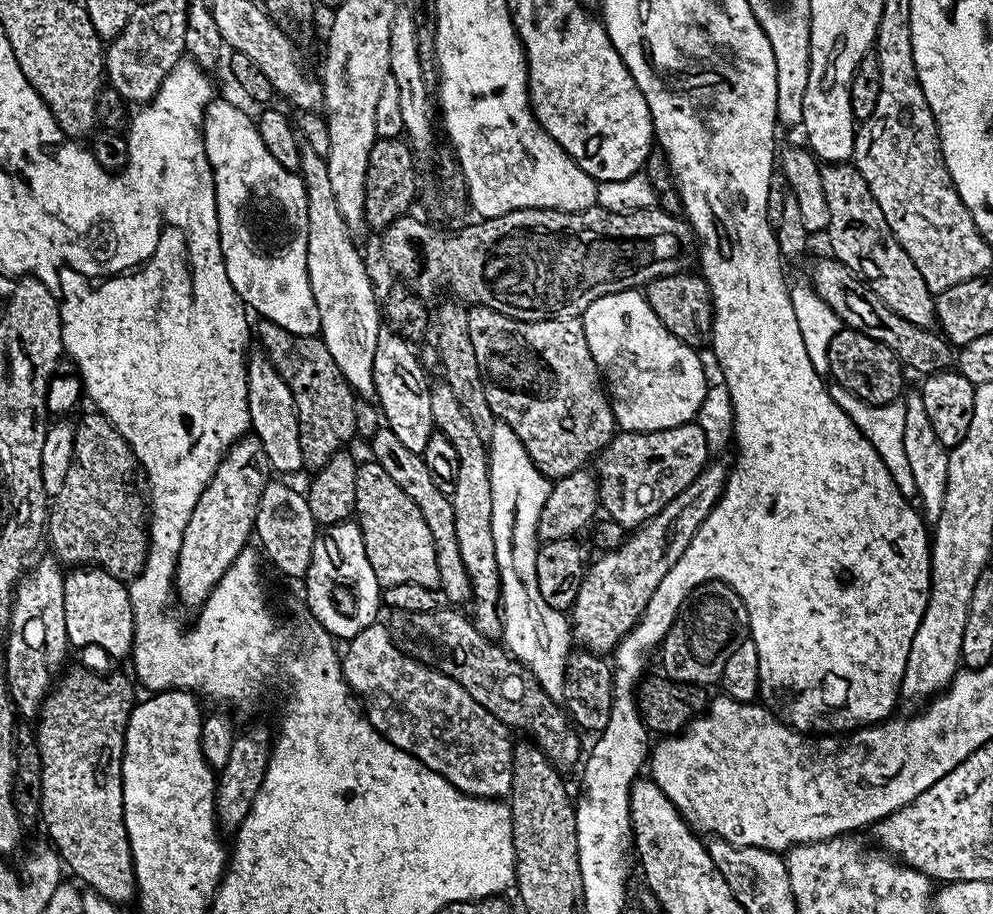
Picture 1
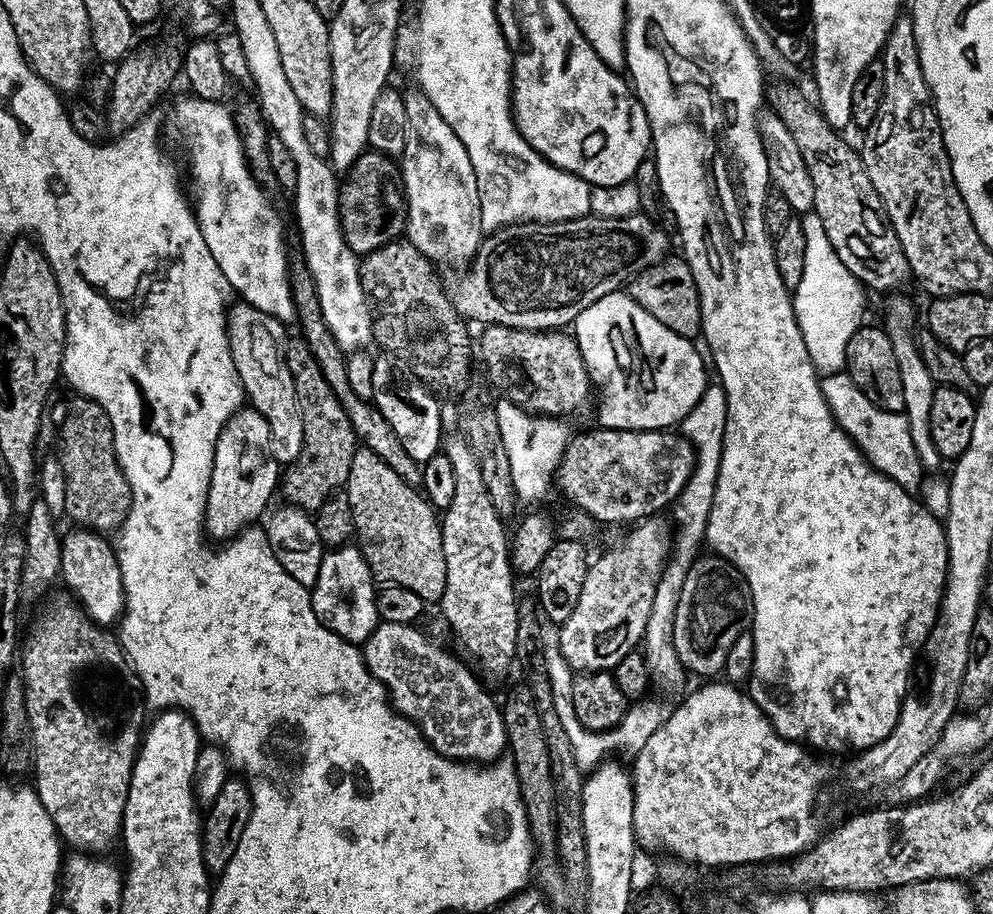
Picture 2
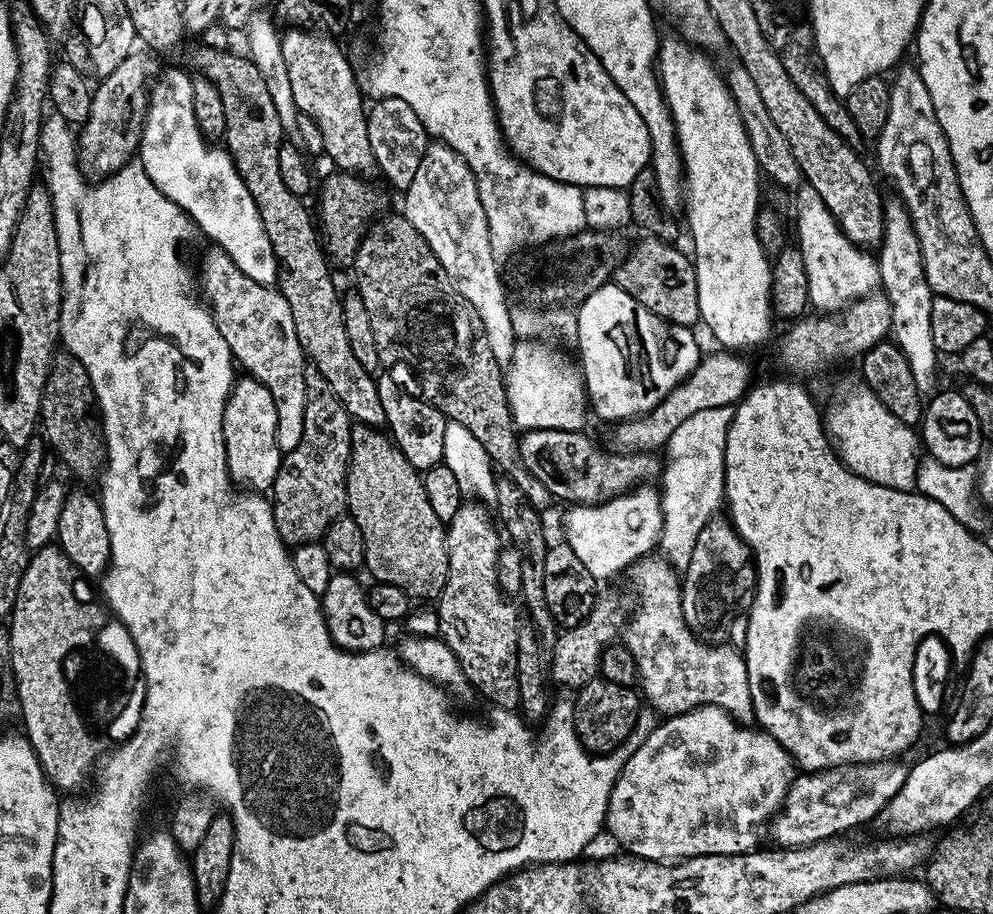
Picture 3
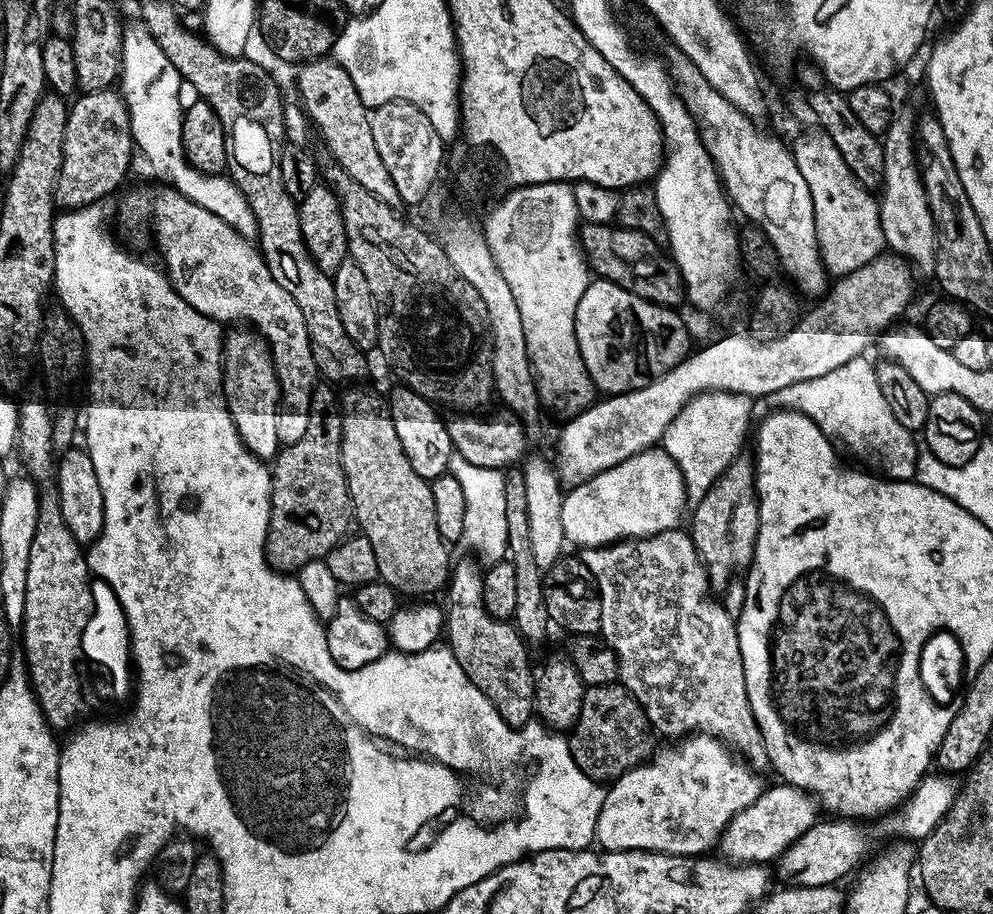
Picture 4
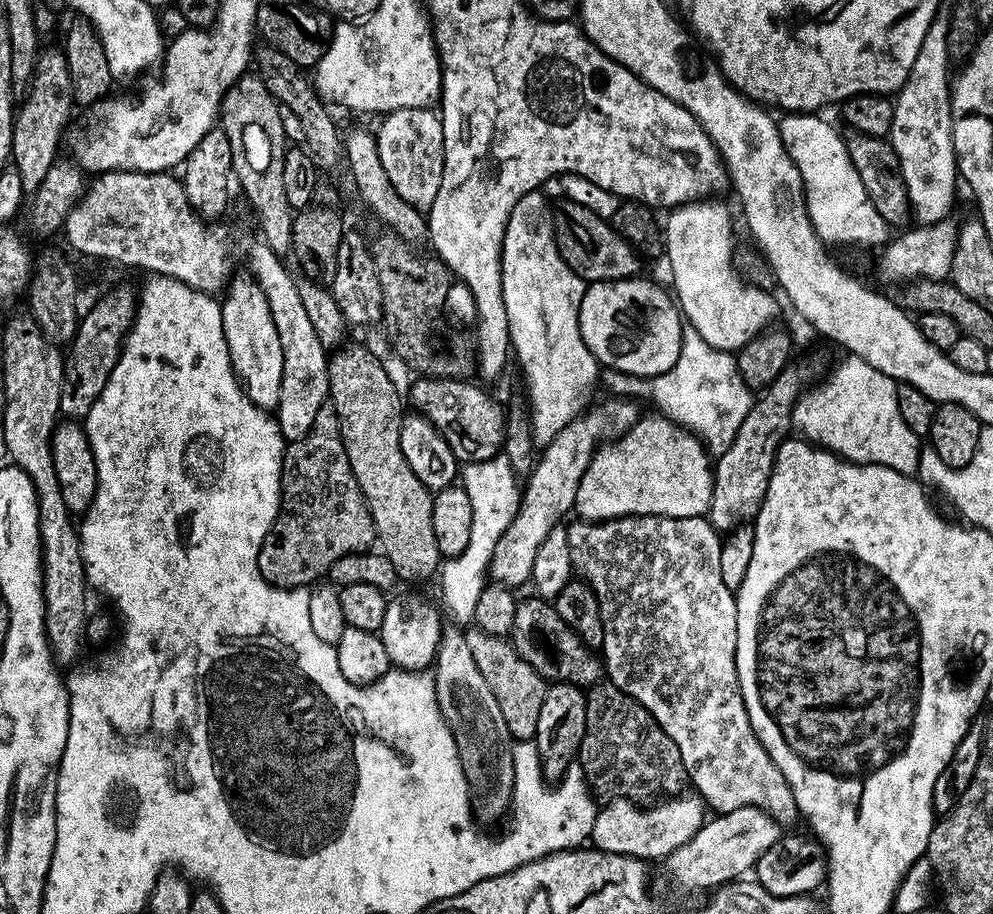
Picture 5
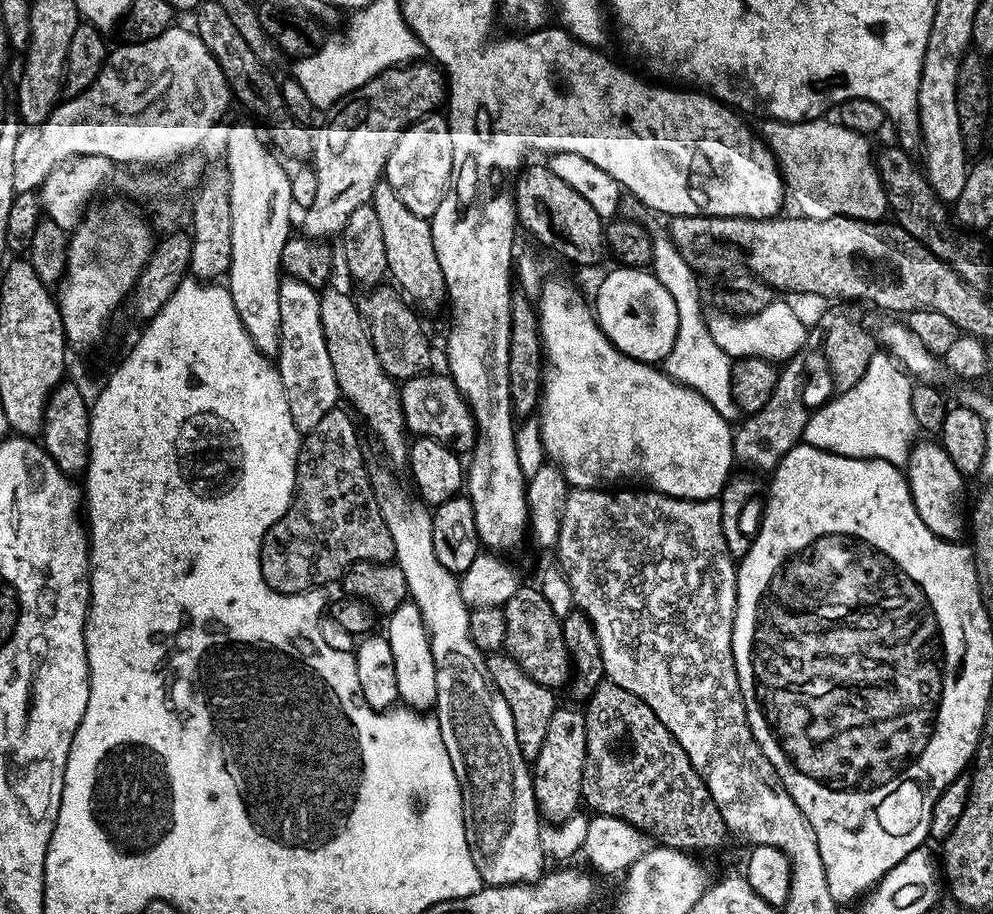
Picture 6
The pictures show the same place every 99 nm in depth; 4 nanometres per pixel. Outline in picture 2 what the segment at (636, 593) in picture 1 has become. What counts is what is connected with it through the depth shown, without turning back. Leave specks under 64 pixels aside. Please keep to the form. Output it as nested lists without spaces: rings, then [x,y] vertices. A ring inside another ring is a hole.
[[[657,514],[639,521],[617,548],[589,563],[582,594],[578,594],[578,606],[574,606],[574,614],[558,628],[562,658],[566,658],[573,673],[607,672],[622,662],[626,654],[637,651],[643,641],[660,575],[672,555],[674,528],[664,518]]]

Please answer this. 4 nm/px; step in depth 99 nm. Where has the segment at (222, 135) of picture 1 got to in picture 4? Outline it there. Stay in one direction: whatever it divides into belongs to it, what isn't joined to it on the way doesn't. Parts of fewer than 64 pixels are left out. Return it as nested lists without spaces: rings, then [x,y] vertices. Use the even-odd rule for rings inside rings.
[[[142,22],[128,24],[122,38],[120,51],[120,75],[118,88],[129,110],[130,126],[135,147],[144,155],[152,172],[173,192],[182,194],[190,202],[202,206],[222,222],[235,228],[245,238],[255,237],[256,219],[238,186],[227,175],[208,176],[199,172],[184,157],[182,122],[184,108],[180,104],[182,81],[174,62],[162,54],[162,48],[154,42],[150,30]]]

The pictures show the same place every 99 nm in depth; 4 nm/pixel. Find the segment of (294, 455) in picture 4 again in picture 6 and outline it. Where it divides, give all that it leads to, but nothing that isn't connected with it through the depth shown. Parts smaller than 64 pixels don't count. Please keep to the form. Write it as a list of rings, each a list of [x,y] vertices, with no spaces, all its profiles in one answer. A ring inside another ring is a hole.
[[[337,406],[331,408],[331,410],[318,421],[318,426],[314,426],[314,430],[303,433],[300,441],[298,462],[296,463],[296,489],[292,495],[290,506],[286,510],[284,517],[282,517],[282,519],[280,519],[260,540],[260,569],[262,570],[262,578],[275,590],[275,592],[282,592],[286,596],[294,596],[301,592],[320,590],[325,587],[323,584],[332,584],[335,580],[337,583],[337,581],[343,577],[345,570],[347,570],[349,566],[362,562],[363,560],[387,564],[395,561],[396,558],[394,538],[390,538],[390,530],[382,518],[380,507],[376,501],[376,495],[372,489],[370,468],[364,465],[364,452],[360,449],[360,436],[356,433],[357,421],[354,419],[353,413],[349,411],[347,407],[344,407],[345,409],[343,407],[344,406]]]

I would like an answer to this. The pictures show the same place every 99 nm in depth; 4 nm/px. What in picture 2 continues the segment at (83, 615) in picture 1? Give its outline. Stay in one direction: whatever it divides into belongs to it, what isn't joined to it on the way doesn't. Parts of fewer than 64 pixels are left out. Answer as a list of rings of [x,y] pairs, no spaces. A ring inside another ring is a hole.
[[[77,527],[76,532],[64,532],[61,544],[62,583],[73,592],[75,603],[83,608],[95,624],[112,626],[124,615],[124,587],[122,570],[116,557],[116,549],[111,539],[87,528]]]

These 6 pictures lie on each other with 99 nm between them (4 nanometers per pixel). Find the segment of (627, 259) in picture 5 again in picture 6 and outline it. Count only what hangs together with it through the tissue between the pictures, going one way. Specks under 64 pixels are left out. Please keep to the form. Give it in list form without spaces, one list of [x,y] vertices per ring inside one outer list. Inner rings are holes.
[[[533,163],[525,167],[514,180],[514,199],[516,202],[516,219],[519,227],[524,228],[540,244],[545,244],[548,248],[553,248],[560,256],[565,256],[572,264],[596,264],[603,256],[606,256],[606,245],[604,243],[604,225],[598,214],[594,214],[594,206],[578,194],[578,190],[573,190],[558,178],[543,163]]]

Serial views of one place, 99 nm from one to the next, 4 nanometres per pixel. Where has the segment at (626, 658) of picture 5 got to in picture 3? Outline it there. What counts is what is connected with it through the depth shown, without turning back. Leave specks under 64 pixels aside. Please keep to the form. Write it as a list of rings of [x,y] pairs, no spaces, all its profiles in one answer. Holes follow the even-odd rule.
[[[649,554],[631,565],[626,576],[632,579],[637,608],[623,629],[622,643],[638,662],[643,699],[665,717],[702,706],[718,706],[741,724],[751,725],[754,713],[743,651],[728,642],[707,643],[692,633],[682,610],[682,584],[672,565],[663,555]]]

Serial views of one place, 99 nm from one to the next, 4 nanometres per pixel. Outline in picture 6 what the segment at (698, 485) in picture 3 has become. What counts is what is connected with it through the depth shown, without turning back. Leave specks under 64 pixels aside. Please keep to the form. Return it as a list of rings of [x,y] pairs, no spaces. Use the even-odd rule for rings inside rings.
[[[666,234],[652,236],[652,263],[650,268],[658,278],[658,282],[662,282],[662,286],[666,286],[666,290],[670,290],[670,298],[674,298],[674,306],[678,306],[678,334],[674,338],[674,346],[670,350],[670,354],[662,362],[663,371],[667,372],[677,384],[685,384],[687,388],[692,388],[698,394],[702,394],[702,398],[706,398],[706,402],[710,402],[710,406],[714,406],[714,410],[718,410],[718,414],[722,414],[725,420],[735,421],[734,418],[738,416],[738,409],[730,386],[733,357],[728,356],[722,350],[722,346],[718,346],[718,342],[714,342],[714,338],[710,338],[706,308],[700,305],[700,286],[696,282],[698,280],[697,273],[692,271],[692,267],[688,265],[686,258],[682,258],[682,254],[678,254],[672,239]]]

